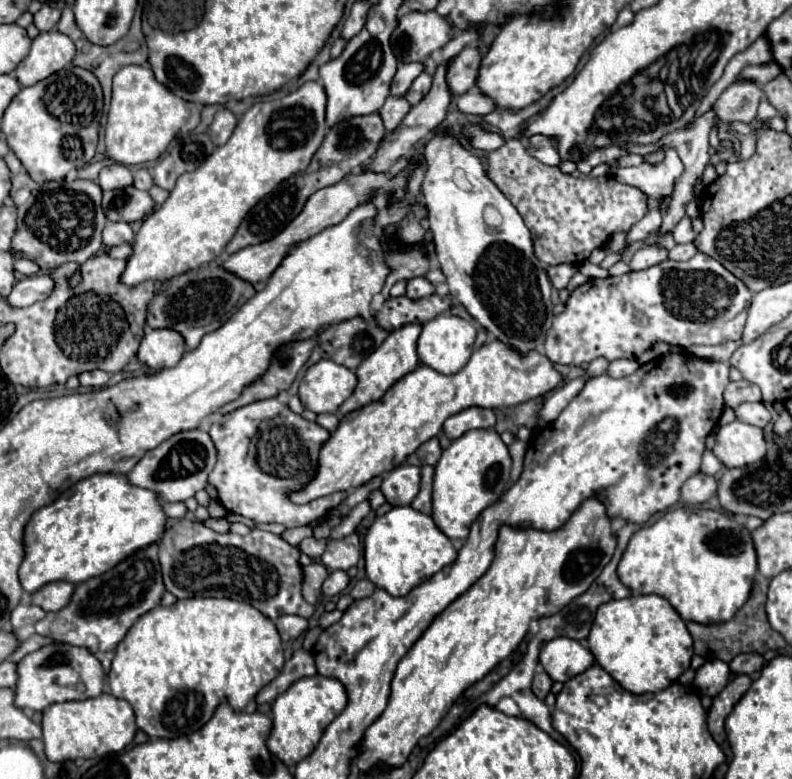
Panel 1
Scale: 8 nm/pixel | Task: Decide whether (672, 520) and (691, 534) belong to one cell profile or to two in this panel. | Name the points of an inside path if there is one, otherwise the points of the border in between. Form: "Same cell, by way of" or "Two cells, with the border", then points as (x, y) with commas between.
Same cell, by way of (680, 528)

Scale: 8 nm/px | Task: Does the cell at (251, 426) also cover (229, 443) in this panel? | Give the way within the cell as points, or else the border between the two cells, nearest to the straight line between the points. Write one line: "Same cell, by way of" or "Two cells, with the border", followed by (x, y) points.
Same cell, by way of (238, 430)

